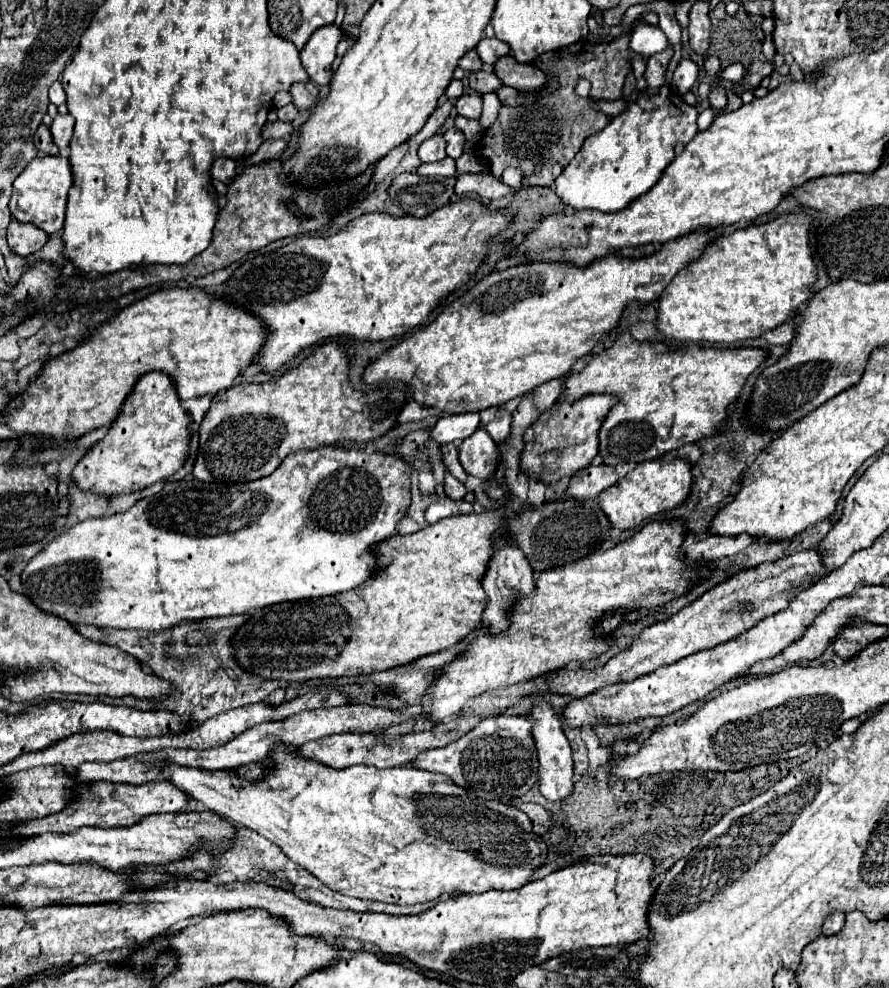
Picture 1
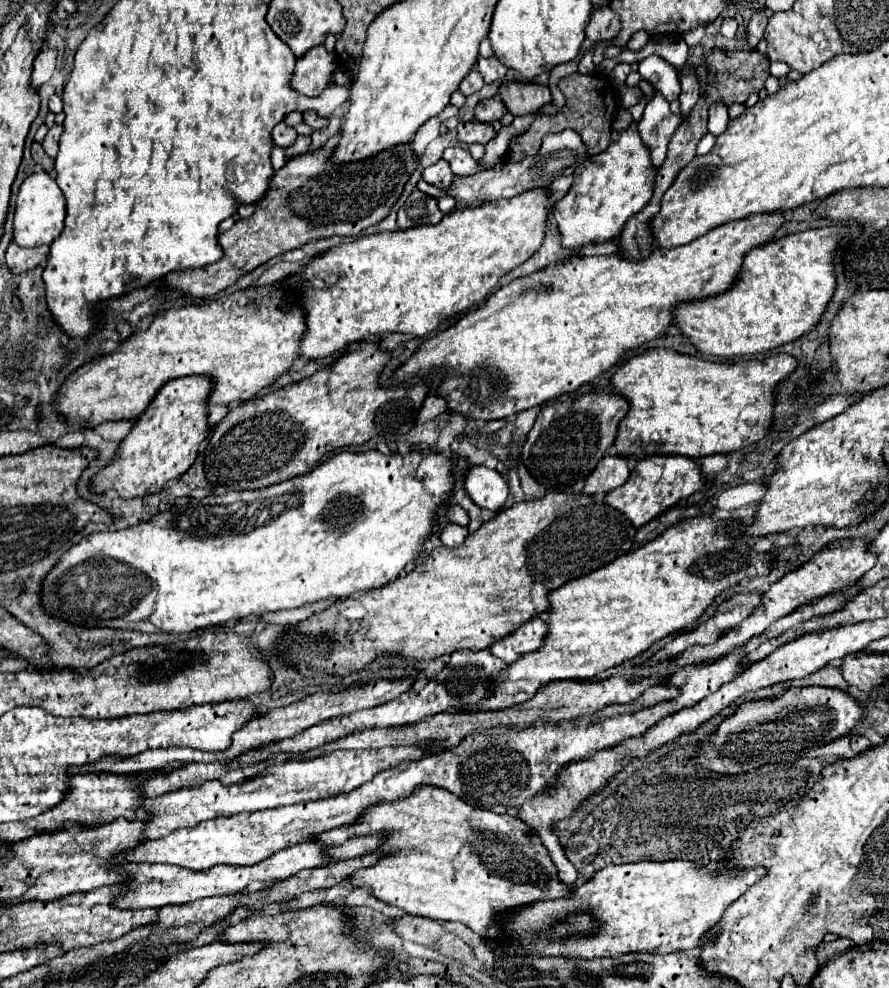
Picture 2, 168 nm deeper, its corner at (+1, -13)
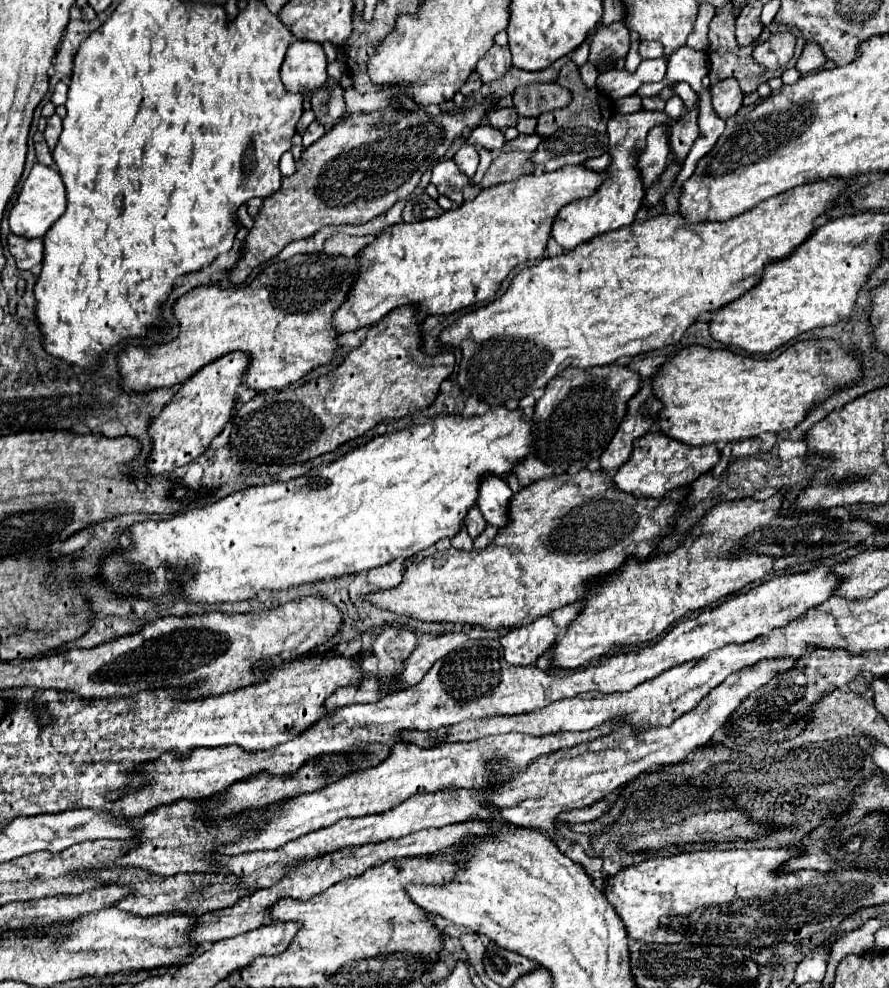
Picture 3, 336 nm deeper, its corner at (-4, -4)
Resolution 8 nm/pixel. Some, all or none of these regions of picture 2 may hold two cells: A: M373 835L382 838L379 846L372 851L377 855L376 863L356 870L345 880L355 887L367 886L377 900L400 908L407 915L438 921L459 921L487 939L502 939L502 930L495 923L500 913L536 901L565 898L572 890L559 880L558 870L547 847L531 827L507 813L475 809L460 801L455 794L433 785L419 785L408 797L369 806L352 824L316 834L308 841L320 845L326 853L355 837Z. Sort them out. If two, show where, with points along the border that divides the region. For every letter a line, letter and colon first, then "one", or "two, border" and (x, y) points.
A: one

